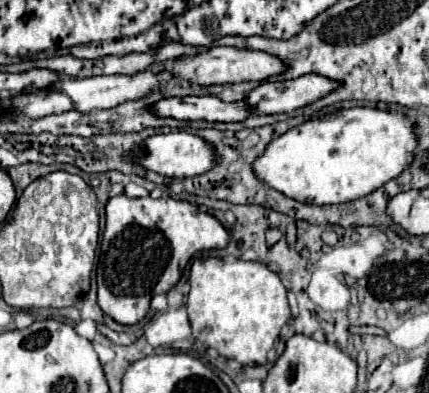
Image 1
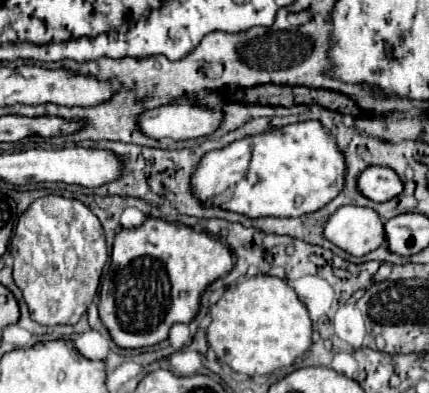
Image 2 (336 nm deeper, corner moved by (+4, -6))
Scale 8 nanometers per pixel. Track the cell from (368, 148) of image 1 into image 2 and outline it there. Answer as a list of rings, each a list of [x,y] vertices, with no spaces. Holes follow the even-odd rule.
[[[297,122],[235,140],[203,156],[193,174],[193,188],[203,206],[221,206],[245,216],[303,216],[321,210],[345,186],[345,152],[319,122]]]

